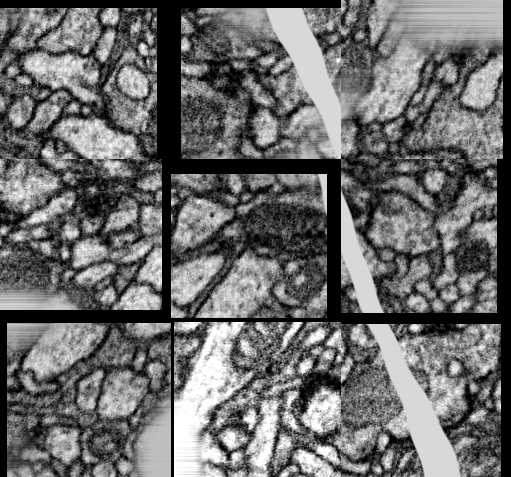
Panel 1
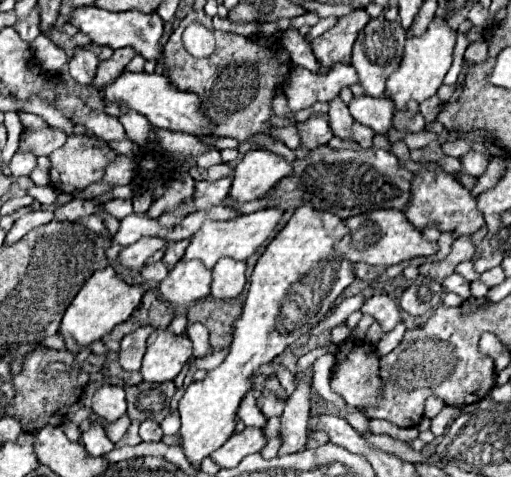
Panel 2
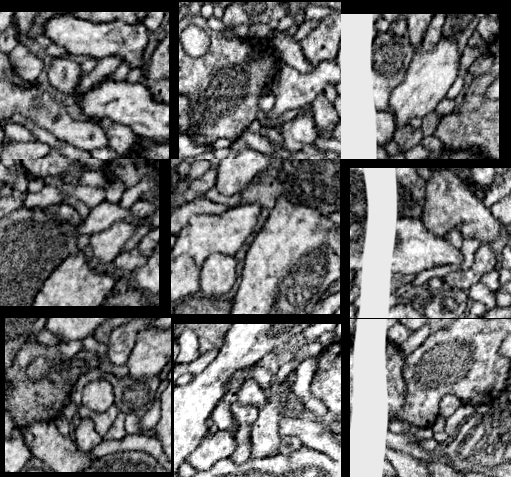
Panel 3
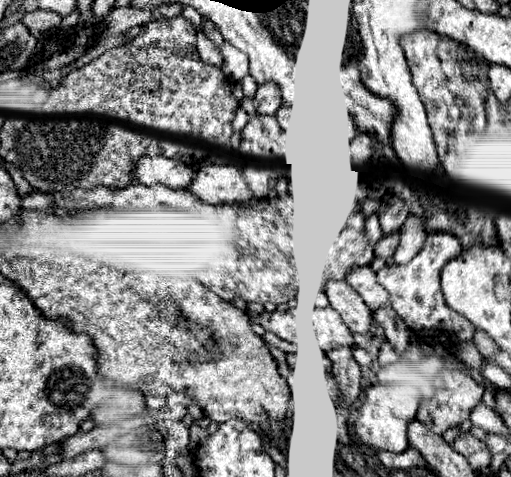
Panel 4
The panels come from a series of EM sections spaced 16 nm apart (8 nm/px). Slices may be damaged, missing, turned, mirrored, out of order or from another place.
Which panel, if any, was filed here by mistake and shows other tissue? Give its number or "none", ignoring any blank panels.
4

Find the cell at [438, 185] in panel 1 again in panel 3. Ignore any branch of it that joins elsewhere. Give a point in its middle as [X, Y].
[482, 174]

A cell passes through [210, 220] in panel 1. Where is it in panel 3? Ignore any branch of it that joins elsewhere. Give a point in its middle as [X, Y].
[241, 163]

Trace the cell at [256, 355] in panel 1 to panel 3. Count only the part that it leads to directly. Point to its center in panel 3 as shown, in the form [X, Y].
[288, 269]

